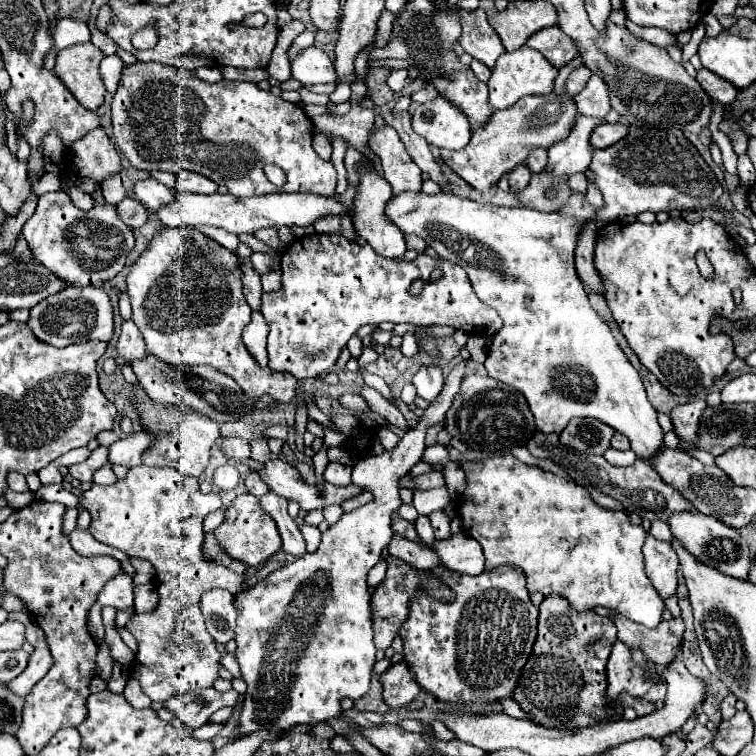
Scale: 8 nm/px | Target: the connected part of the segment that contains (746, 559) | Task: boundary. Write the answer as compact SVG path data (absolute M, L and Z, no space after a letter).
M693 511L675 513L669 519L669 527L671 527L671 533L683 543L683 547L693 557L697 557L701 563L705 563L705 565L729 575L729 577L737 577L737 579L747 581L747 573L749 573L755 557L751 557L749 543L739 535L737 529L727 527L727 525L723 525L721 521L717 521L717 519L709 517L709 515L693 513Z

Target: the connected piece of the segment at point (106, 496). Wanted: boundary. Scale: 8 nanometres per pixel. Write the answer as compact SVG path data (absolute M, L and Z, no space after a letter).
M139 465L139 467L131 469L123 481L117 481L115 485L105 487L105 485L97 485L97 483L93 483L91 489L87 489L87 491L79 497L79 503L81 503L81 505L91 513L91 517L93 517L93 521L91 521L91 529L89 529L89 531L91 531L91 535L93 535L97 541L101 541L101 543L105 543L105 545L111 545L111 547L117 547L117 549L121 549L121 551L123 551L125 555L129 555L129 557L147 559L147 561L155 567L155 581L159 583L159 585L157 585L157 593L159 593L159 605L157 605L157 609L151 611L151 613L139 615L139 617L135 617L133 621L129 621L129 623L125 625L125 627L135 635L135 639L137 639L137 647L139 647L137 653L135 653L135 668L131 667L129 677L135 679L135 681L139 681L139 685L143 687L143 693L145 693L151 701L165 701L165 699L169 699L169 697L171 697L173 693L177 693L177 691L191 691L191 689L211 687L213 681L219 677L219 675L217 675L217 669L219 669L221 653L215 649L215 643L213 643L211 635L205 631L203 617L201 617L201 611L199 611L199 599L201 599L201 595L203 595L205 591L215 589L215 587L219 587L219 589L227 589L227 591L231 591L231 593L239 593L239 591L243 589L243 585L245 585L243 575L233 573L233 571L229 571L227 567L223 567L223 565L219 565L219 563L209 563L209 561L205 561L205 559L203 559L203 553L201 553L201 545L203 545L203 529L201 529L201 527L203 527L203 519L205 519L211 511L217 511L217 509L223 505L221 499L219 499L219 495L215 495L215 493L203 495L201 489L199 489L197 479L195 479L195 477L187 477L187 475L181 475L177 469L171 469L171 467L155 469L155 467Z

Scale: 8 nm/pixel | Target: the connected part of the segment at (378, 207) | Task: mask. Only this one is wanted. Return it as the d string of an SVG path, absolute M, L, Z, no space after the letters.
M359 171L359 185L357 185L357 193L355 199L351 203L351 209L355 209L355 213L351 213L351 223L353 229L357 231L357 235L361 235L379 255L383 257L401 257L405 253L405 239L403 233L399 229L395 229L395 225L391 225L391 221L387 221L387 217L383 217L383 205L387 205L387 201L393 197L391 185L379 177L375 171Z

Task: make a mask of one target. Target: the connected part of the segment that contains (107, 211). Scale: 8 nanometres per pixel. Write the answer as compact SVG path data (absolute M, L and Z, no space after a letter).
M61 177L59 191L39 197L37 209L23 225L21 233L25 235L35 261L45 265L57 277L71 285L101 285L125 267L127 255L135 245L135 237L131 227L119 219L117 207L111 203L95 205L89 211L77 209L67 193L71 187L73 181L69 177Z

